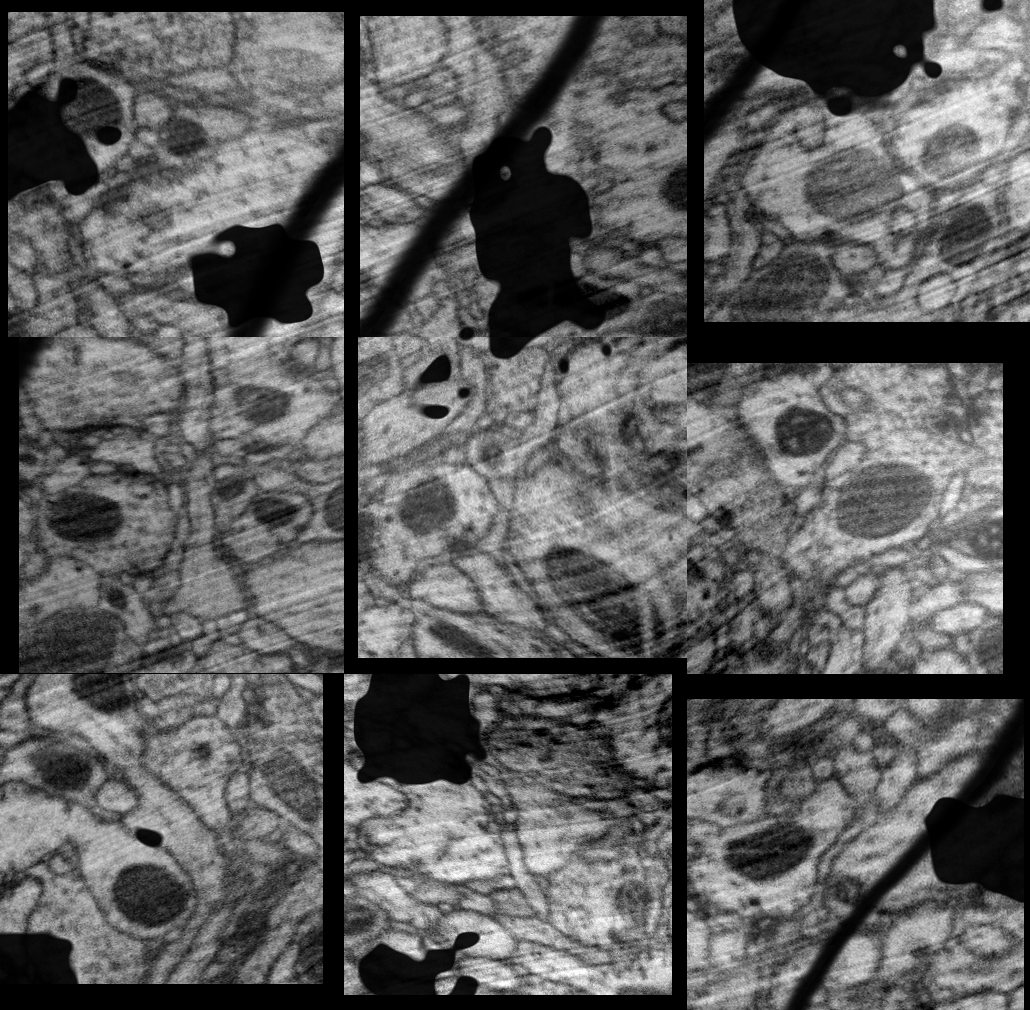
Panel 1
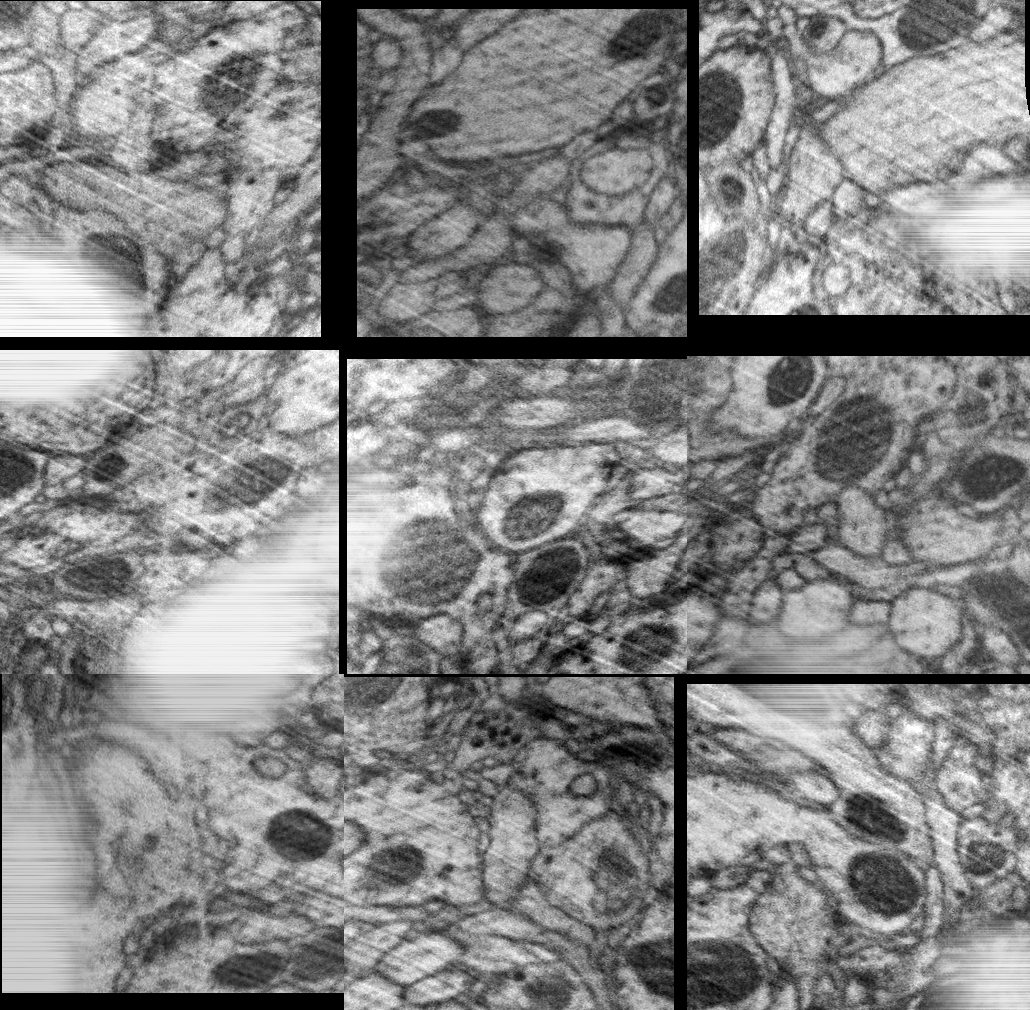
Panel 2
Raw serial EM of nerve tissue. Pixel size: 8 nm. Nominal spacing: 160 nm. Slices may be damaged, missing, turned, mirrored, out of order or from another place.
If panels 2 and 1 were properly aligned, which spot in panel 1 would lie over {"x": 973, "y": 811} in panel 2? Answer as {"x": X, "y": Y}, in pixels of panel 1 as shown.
{"x": 255, "y": 811}

